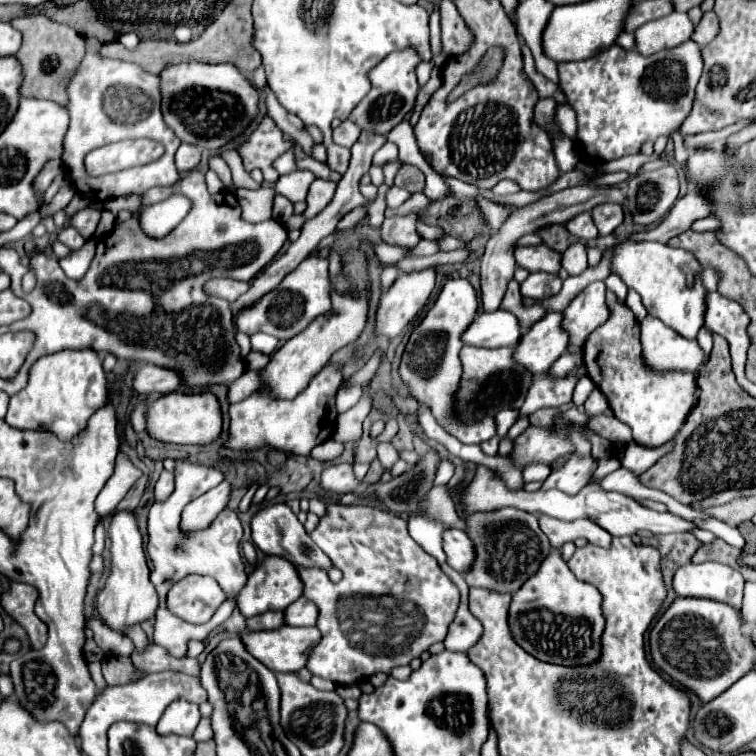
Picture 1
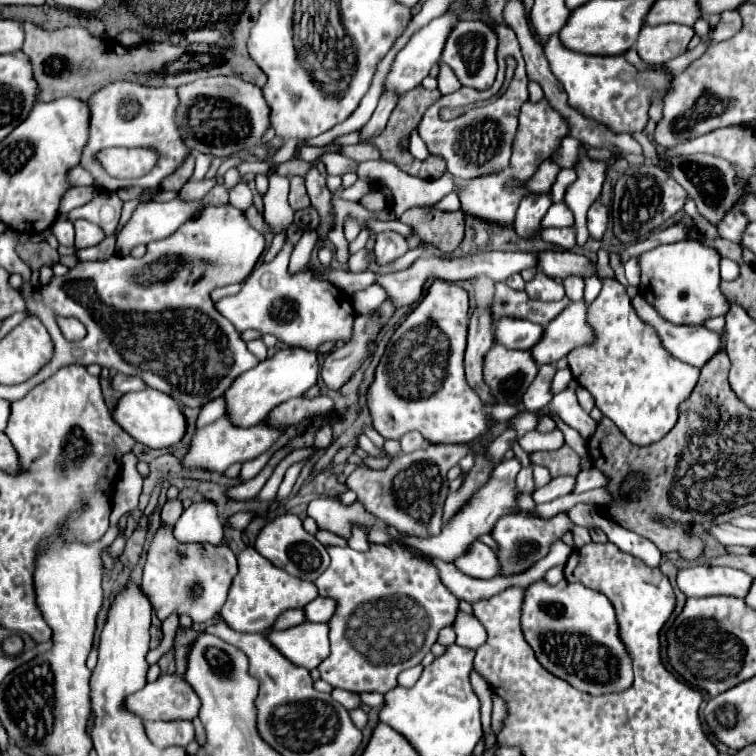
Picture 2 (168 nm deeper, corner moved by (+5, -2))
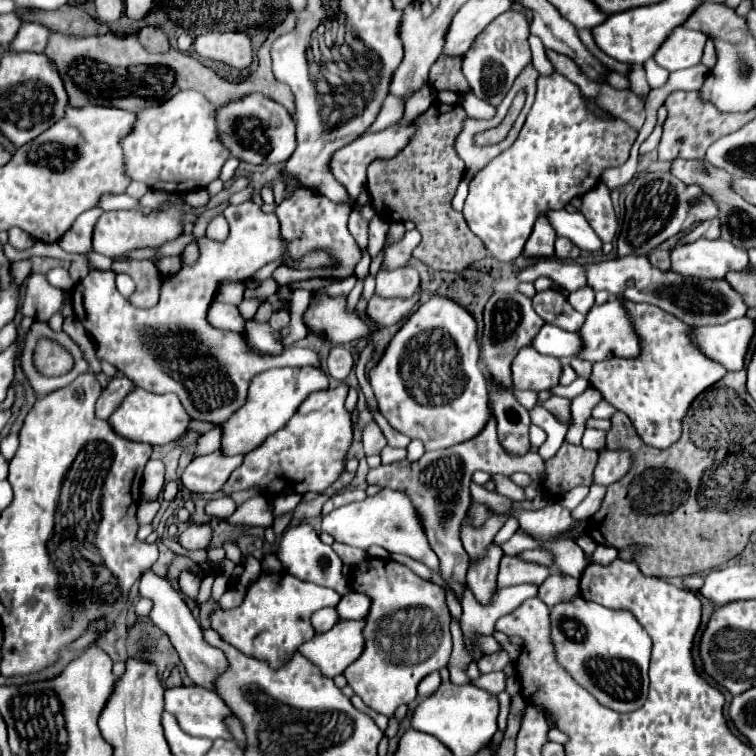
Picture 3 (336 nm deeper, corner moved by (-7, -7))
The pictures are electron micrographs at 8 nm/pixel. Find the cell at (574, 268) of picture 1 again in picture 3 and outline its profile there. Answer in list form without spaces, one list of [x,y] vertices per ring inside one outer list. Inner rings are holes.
[[[584,286],[580,290],[574,290],[568,294],[568,302],[582,314],[588,314],[588,310],[594,306],[594,290]]]

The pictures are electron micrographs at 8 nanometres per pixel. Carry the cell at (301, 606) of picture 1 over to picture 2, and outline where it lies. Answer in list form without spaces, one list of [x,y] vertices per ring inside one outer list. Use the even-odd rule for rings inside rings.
[[[316,597],[314,601],[310,601],[306,607],[304,607],[304,611],[308,613],[308,621],[312,621],[312,623],[326,623],[326,621],[330,621],[332,619],[332,615],[334,615],[334,611],[336,611],[336,601],[332,601],[330,597]]]

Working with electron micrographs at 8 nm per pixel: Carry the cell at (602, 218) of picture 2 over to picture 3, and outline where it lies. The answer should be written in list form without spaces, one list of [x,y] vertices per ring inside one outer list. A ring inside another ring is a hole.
[[[598,182],[598,186],[594,186],[588,194],[584,194],[584,204],[580,212],[588,218],[588,224],[596,230],[602,242],[614,240],[618,222],[610,200],[610,190],[604,182]]]

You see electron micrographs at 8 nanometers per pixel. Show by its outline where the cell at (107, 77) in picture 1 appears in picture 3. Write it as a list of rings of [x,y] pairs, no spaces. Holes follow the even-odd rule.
[[[186,90],[176,94],[172,100],[160,106],[140,108],[136,114],[136,122],[132,130],[120,140],[124,150],[124,166],[130,180],[144,182],[150,190],[162,192],[188,192],[194,188],[204,188],[208,182],[216,180],[220,174],[222,164],[230,158],[228,150],[216,138],[216,122],[214,122],[214,108],[212,104],[196,90]]]

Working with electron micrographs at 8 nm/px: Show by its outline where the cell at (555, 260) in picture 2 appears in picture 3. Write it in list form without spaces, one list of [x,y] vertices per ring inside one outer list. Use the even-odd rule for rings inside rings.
[[[624,256],[614,260],[604,260],[598,264],[584,264],[586,282],[592,290],[608,290],[612,296],[620,296],[632,302],[654,304],[690,326],[724,324],[746,314],[746,304],[740,294],[732,290],[726,280],[698,280],[682,278],[670,270],[662,272],[654,268],[646,256]]]

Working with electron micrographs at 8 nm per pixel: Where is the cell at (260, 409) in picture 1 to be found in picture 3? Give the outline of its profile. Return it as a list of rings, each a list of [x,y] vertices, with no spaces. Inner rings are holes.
[[[222,450],[216,454],[194,458],[182,472],[182,482],[190,492],[218,492],[230,478],[230,474],[242,464],[244,456],[224,456]]]

